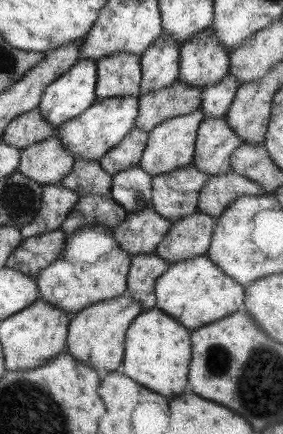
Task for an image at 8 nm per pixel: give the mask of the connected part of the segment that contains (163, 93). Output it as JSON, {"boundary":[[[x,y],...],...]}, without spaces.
{"boundary":[[[177,79],[170,86],[140,93],[134,127],[149,133],[151,128],[167,119],[197,110],[200,93],[201,89]]]}

